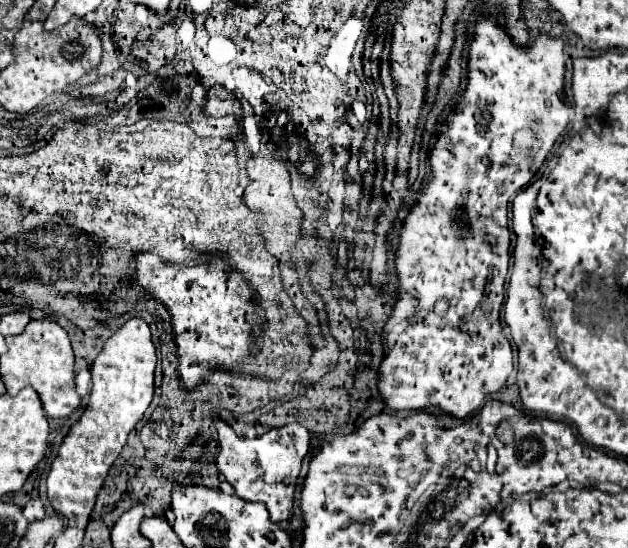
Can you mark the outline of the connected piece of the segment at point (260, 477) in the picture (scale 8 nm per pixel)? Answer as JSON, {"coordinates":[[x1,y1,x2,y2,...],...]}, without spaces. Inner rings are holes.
{"coordinates":[[291,423,269,429,265,435,255,439,243,439,243,437,233,439,231,445,219,447,215,463,225,481,233,485,237,497,245,501,265,503,269,519,273,523,281,523,293,515,293,493,303,457,309,451,309,443,311,443,309,431,299,423]]}

